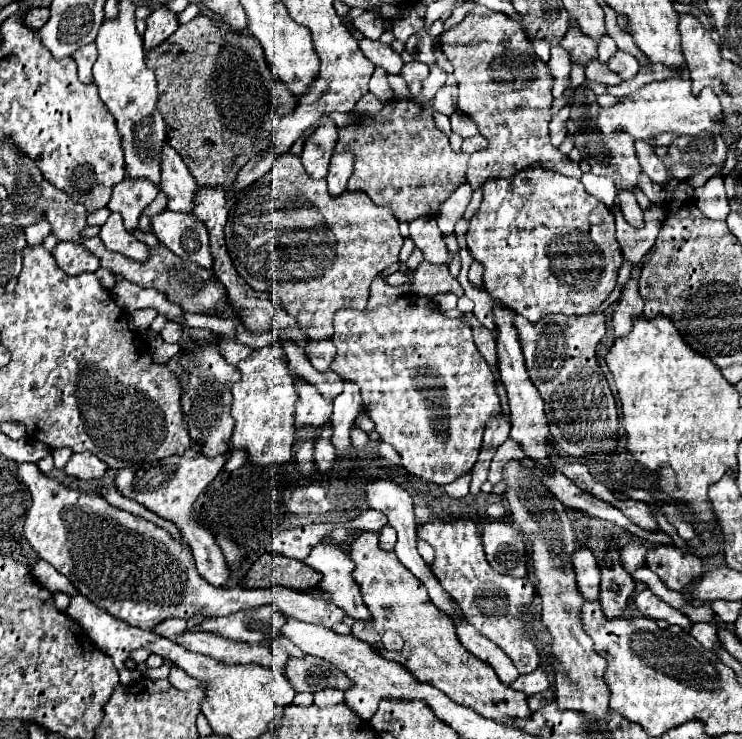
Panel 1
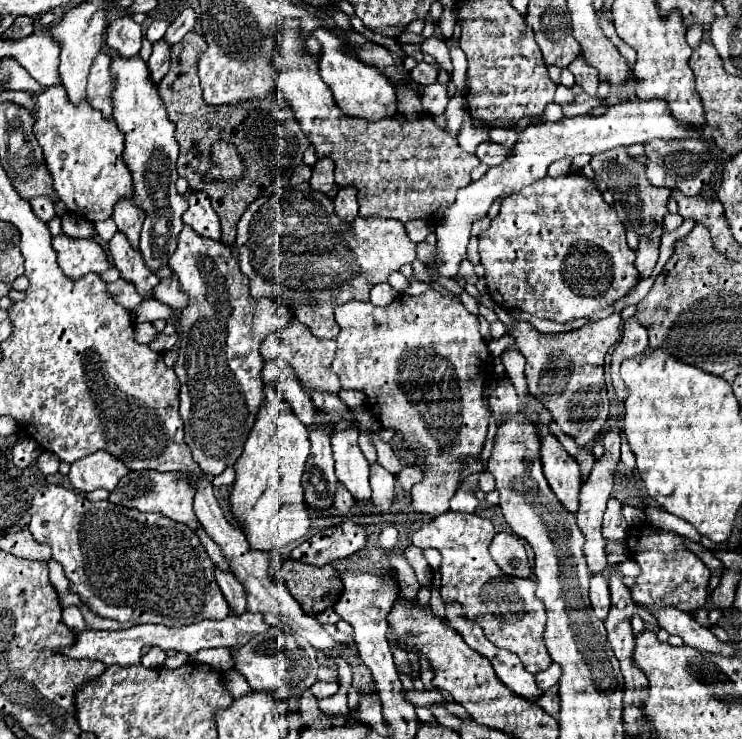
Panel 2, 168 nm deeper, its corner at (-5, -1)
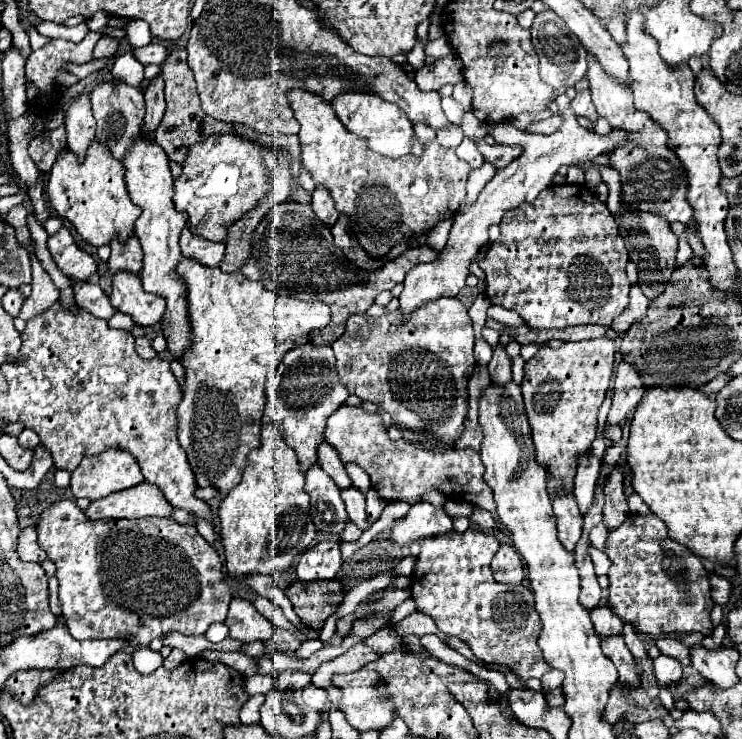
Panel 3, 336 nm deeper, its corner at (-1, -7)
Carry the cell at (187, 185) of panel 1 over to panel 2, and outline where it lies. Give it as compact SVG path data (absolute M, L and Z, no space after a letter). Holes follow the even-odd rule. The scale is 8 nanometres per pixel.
M189 192L187 204L189 204L189 208L183 214L183 222L189 224L197 234L219 240L219 236L221 236L219 216L211 208L209 196L205 192Z

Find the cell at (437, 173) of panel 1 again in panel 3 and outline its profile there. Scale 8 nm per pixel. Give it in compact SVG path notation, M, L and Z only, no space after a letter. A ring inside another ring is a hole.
M291 90L287 98L291 102L297 122L301 124L299 140L301 140L301 162L305 170L315 180L315 186L323 186L329 190L337 212L345 214L351 220L351 230L359 234L359 244L371 256L389 254L389 250L403 238L429 232L437 222L445 218L453 218L455 212L461 208L465 200L465 182L467 182L471 168L467 162L457 158L455 150L441 148L437 140L433 140L423 150L421 158L405 156L403 160L391 160L369 150L363 138L347 132L341 120L337 120L333 108L327 106L327 102L321 96L311 94L307 90Z

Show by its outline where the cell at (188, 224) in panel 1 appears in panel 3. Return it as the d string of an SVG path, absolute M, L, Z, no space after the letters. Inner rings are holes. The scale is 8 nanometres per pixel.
M183 258L179 274L187 284L189 320L193 346L185 354L185 394L177 408L179 418L179 444L187 450L187 460L195 474L199 488L217 488L221 496L227 496L247 466L247 454L261 444L261 418L265 408L265 380L273 376L283 356L309 342L313 330L329 324L331 312L323 302L303 302L297 298L285 298L263 288L263 284L247 280L241 272L225 274L219 268L203 266L195 260Z

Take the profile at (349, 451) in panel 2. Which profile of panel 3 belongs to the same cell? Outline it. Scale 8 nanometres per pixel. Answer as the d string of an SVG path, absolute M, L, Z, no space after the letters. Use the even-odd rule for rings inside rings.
M347 488L341 492L341 498L347 506L347 512L349 512L349 518L351 522L359 528L359 530L367 530L369 524L367 524L367 514L365 514L365 496L357 490L357 488Z

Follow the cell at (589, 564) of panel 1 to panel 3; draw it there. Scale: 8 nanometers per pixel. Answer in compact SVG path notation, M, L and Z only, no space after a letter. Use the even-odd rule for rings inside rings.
M599 606L599 608L591 610L591 622L599 636L623 634L623 620L617 618L607 606Z

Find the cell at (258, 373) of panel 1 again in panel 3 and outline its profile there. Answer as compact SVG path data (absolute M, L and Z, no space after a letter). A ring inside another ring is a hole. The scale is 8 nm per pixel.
M273 424L262 425L261 448L249 454L249 464L239 486L235 486L219 506L219 534L225 548L227 574L233 580L241 580L249 574L281 574L291 568L315 538L315 524L309 516L309 496L303 490L305 474L299 470L295 452L283 442L279 430Z

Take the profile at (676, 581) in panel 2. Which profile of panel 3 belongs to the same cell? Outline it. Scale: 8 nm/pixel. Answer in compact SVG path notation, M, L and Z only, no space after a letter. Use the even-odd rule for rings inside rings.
M655 514L629 516L619 528L609 532L603 552L611 560L607 606L623 622L631 624L635 632L653 638L691 632L713 634L709 572L693 552L667 536L663 520Z

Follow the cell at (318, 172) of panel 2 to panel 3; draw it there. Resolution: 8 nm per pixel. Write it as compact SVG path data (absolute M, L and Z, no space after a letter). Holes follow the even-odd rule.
M317 188L317 190L313 192L311 208L313 208L313 212L315 212L315 218L317 218L319 222L323 222L325 226L329 226L329 228L331 228L331 226L337 222L337 218L339 218L339 212L335 210L335 204L333 204L333 200L331 200L331 196L329 196L329 192L327 192L325 188Z

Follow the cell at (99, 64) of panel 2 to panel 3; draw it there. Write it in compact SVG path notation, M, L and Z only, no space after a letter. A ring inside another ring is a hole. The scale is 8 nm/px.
M101 82L91 92L91 104L93 104L93 116L97 120L95 140L99 140L103 146L107 146L117 160L123 160L123 156L127 154L127 148L131 148L131 140L135 136L139 136L141 126L143 126L143 116L145 116L143 92L139 88L133 88L127 84Z

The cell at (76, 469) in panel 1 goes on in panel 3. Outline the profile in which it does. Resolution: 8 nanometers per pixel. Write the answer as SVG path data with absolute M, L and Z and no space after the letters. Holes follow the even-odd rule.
M109 448L101 454L93 454L83 458L83 462L77 466L77 470L71 474L71 492L75 498L89 498L89 500L97 500L103 496L109 496L113 492L119 490L127 490L133 488L137 484L145 482L141 468L137 464L137 460L133 458L133 454L129 454L127 450L121 448Z

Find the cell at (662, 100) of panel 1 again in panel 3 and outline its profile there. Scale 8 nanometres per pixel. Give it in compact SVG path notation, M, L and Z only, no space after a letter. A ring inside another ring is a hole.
M566 94L557 96L555 103L559 106L559 116L561 116L563 122L561 122L561 128L551 136L525 134L521 130L515 130L515 126L511 122L499 122L499 124L493 124L489 128L489 134L497 142L501 142L501 144L519 144L525 150L509 166L495 172L493 180L489 180L489 184L481 190L475 204L463 206L463 208L459 208L459 212L455 212L455 222L453 222L453 228L451 228L451 234L449 234L449 242L441 250L439 258L435 262L429 262L429 264L419 264L407 274L407 278L403 282L403 292L399 296L399 310L405 312L405 316L409 316L411 312L415 312L417 308L421 308L423 304L427 304L431 300L455 298L459 294L459 290L465 286L465 278L469 276L471 262L475 260L481 246L489 240L489 234L487 234L489 226L499 224L503 214L513 210L515 206L535 200L541 190L551 186L553 176L557 174L557 170L563 164L573 166L573 164L579 164L579 162L589 162L589 160L597 158L603 152L615 150L617 146L621 146L627 140L625 132L615 130L607 136L597 136L597 134L589 132L587 128L581 128L577 124L571 100Z

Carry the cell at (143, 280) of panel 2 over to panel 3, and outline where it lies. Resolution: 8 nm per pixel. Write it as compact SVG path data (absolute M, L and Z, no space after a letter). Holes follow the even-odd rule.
M119 272L113 276L113 294L111 304L133 318L141 328L155 326L161 322L165 312L165 300L161 296L147 294L141 286L139 276L131 272Z

